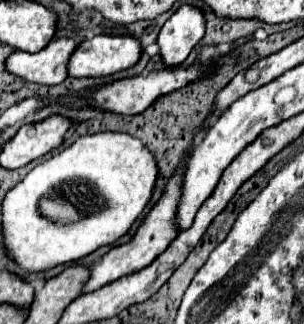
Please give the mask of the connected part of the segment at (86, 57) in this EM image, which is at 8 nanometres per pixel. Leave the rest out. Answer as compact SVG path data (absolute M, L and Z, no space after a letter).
M94 36L70 56L72 78L102 78L132 68L142 54L140 40L132 36Z

